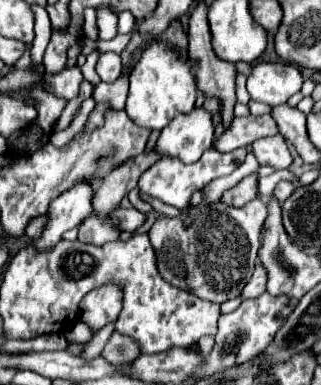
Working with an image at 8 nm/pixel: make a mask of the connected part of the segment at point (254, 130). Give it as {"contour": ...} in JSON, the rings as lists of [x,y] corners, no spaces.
{"contour":[[[270,114],[264,116],[246,116],[246,118],[234,118],[232,126],[224,130],[218,142],[214,142],[214,148],[220,152],[232,152],[236,148],[250,148],[254,140],[266,138],[266,136],[276,136],[278,126],[272,120]]]}

